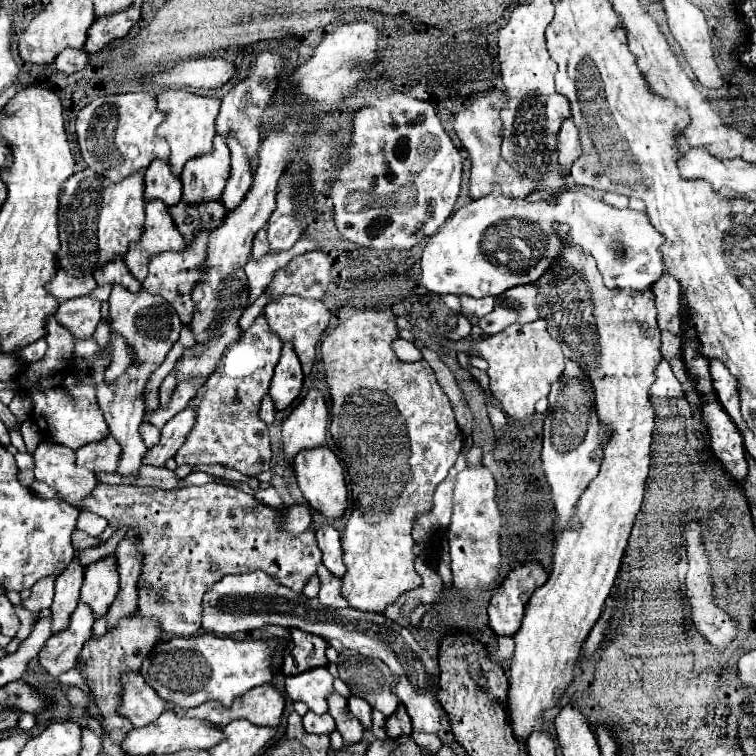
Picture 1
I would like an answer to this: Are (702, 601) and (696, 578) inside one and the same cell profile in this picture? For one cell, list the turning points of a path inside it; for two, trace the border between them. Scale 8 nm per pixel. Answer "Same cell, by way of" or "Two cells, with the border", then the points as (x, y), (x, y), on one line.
Same cell, by way of (699, 590)

